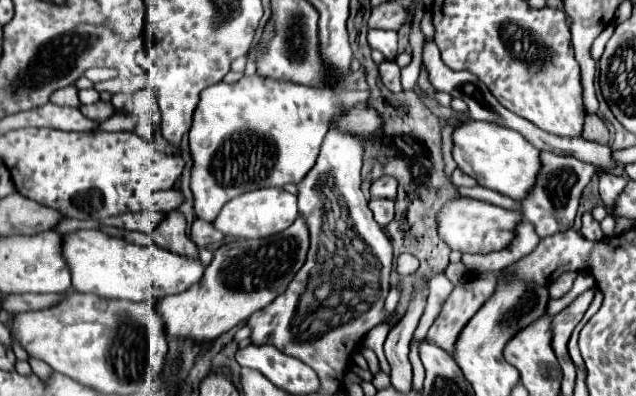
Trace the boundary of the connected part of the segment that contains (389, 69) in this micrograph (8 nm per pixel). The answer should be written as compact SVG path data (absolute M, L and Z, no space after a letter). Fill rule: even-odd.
M382 61L378 65L380 71L380 79L384 83L386 89L390 89L392 93L400 93L402 85L400 85L400 67L394 61Z

